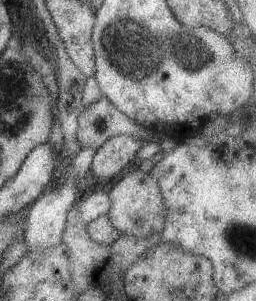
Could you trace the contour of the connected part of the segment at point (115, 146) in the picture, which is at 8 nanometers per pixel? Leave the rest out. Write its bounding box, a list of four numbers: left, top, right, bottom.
[90,135,142,183]

